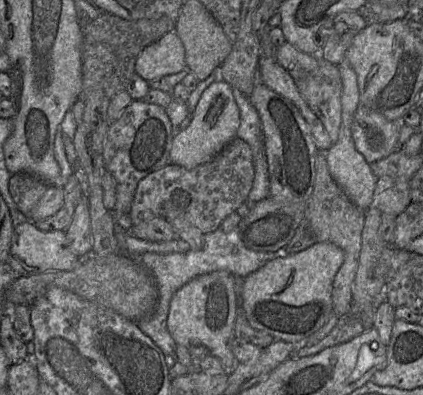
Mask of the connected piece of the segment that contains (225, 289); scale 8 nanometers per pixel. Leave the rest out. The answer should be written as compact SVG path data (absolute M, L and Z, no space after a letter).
M214 271L197 276L178 289L170 301L167 328L176 345L190 346L201 345L208 349L209 355L219 359L224 371L231 373L239 364L235 358L230 344L234 339L235 319L238 310L238 299L235 276L227 271Z

